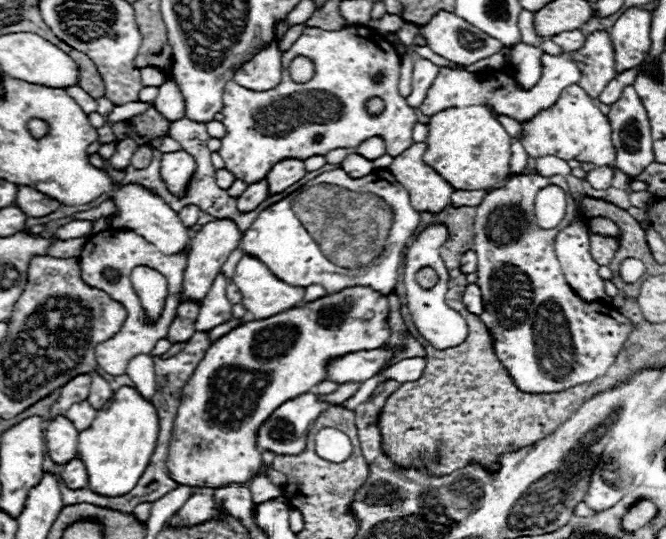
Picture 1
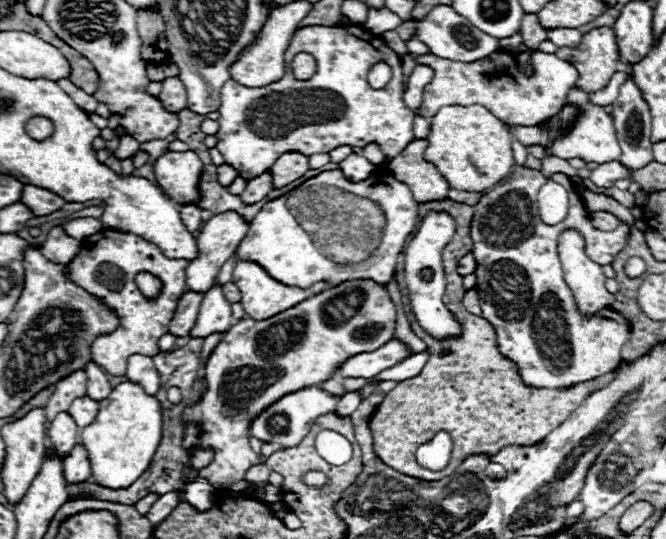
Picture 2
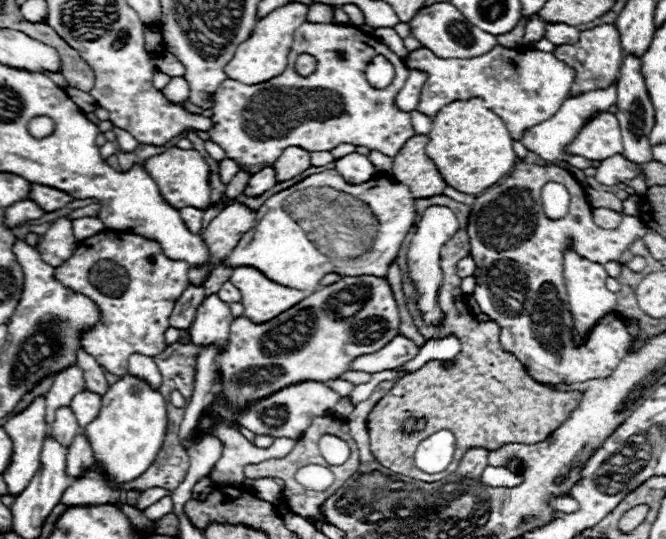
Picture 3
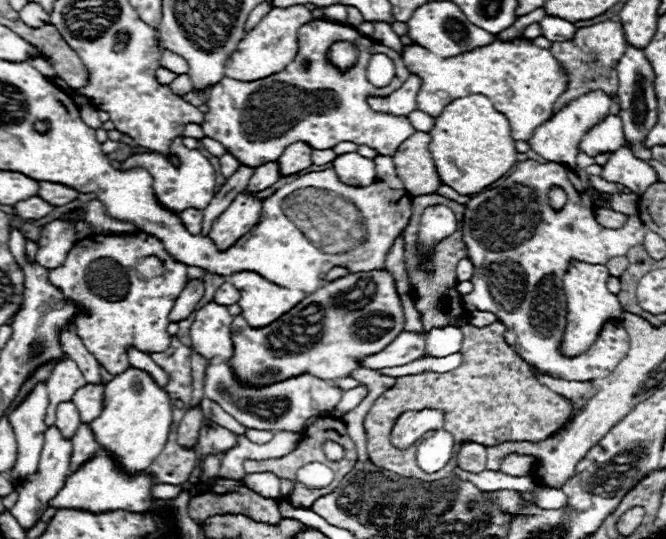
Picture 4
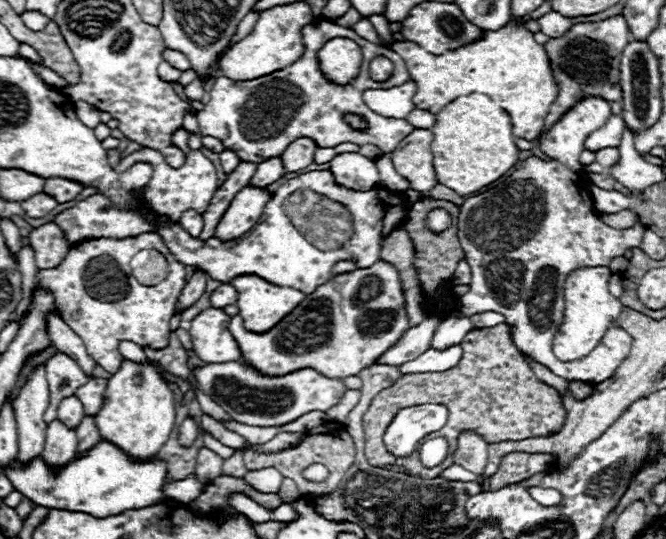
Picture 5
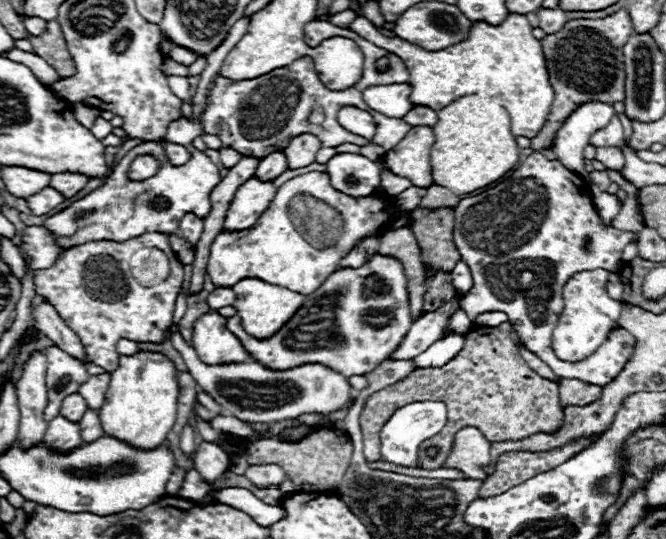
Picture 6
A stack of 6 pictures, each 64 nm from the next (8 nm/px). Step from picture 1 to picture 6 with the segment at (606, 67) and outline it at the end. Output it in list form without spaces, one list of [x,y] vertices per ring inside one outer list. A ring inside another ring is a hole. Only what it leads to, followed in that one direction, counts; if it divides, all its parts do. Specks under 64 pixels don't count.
[[[620,10],[606,18],[596,20],[568,20],[556,34],[546,34],[540,44],[546,58],[548,78],[554,88],[554,102],[552,110],[546,118],[546,124],[538,132],[538,136],[532,138],[532,150],[544,150],[552,148],[556,132],[562,128],[566,118],[582,104],[586,102],[624,102],[624,44],[628,36],[634,32],[630,14],[626,10]]]

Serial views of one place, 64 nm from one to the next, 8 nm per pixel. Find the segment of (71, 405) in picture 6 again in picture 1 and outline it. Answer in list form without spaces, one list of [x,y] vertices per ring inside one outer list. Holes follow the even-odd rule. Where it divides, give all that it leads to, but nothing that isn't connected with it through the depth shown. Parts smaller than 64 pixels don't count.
[[[56,416],[46,426],[46,448],[54,464],[66,464],[76,456],[78,430],[66,416]]]

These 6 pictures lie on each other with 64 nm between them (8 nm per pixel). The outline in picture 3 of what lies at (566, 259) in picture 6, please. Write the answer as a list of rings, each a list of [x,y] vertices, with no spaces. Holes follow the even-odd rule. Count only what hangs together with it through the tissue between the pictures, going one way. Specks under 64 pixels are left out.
[[[518,162],[514,170],[498,182],[498,186],[486,190],[482,196],[474,200],[470,206],[468,216],[468,242],[470,242],[470,256],[476,262],[476,288],[472,292],[474,300],[478,302],[480,310],[490,316],[496,324],[502,326],[500,344],[504,350],[512,352],[530,372],[530,376],[538,382],[552,382],[552,384],[572,384],[572,382],[584,382],[592,378],[604,378],[610,376],[620,360],[626,356],[630,348],[630,334],[624,326],[624,320],[616,318],[604,318],[594,328],[594,338],[588,338],[588,344],[576,348],[572,344],[572,318],[568,310],[568,294],[564,284],[548,284],[552,276],[562,276],[564,270],[564,252],[570,248],[578,256],[584,256],[590,262],[606,264],[610,260],[616,260],[634,240],[642,238],[648,228],[644,222],[636,216],[624,216],[620,226],[616,230],[604,230],[594,224],[592,220],[592,206],[586,200],[586,192],[580,186],[580,182],[566,172],[564,168],[556,164],[526,164]],[[548,182],[560,182],[570,192],[570,208],[568,214],[562,220],[548,220],[542,208],[542,188]]]

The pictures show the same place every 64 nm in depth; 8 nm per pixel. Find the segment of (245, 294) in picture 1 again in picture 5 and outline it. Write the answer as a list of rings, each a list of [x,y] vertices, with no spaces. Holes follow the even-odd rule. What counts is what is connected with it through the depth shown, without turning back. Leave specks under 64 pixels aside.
[[[238,276],[236,280],[232,280],[232,286],[238,292],[236,306],[244,320],[244,328],[250,332],[256,332],[256,334],[262,334],[262,332],[268,332],[270,328],[274,328],[286,314],[290,314],[306,298],[304,292],[298,292],[294,288],[274,286],[258,276]]]

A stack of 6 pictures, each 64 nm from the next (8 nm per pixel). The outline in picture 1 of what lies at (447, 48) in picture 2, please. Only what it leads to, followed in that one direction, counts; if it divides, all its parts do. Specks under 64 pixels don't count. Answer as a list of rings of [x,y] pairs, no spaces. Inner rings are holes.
[[[446,10],[436,12],[428,24],[420,26],[420,34],[424,36],[426,44],[432,48],[434,54],[438,54],[450,62],[456,62],[456,64],[474,64],[474,62],[488,58],[488,56],[502,50],[502,42],[480,32],[478,28],[474,28],[472,24],[468,24],[460,16],[454,16],[452,12],[446,12]]]

